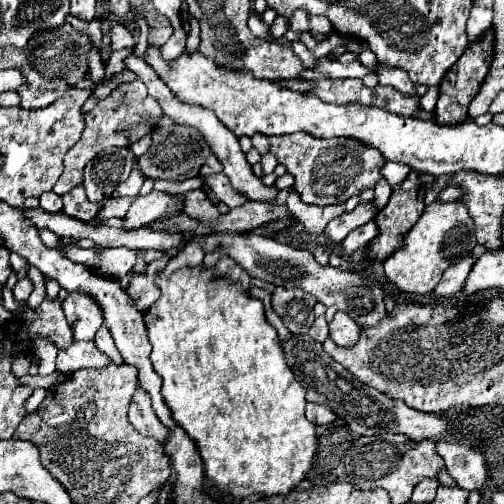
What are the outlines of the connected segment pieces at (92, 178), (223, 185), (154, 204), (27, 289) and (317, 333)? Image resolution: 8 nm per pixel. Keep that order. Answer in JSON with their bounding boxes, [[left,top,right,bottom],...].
[[84,148,136,202],[204,174,248,208],[122,190,172,230],[14,278,32,302],[310,316,328,344]]

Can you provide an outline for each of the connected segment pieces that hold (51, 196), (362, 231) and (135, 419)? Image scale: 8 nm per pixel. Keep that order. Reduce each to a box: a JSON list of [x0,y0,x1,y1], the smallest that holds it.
[[40,192,62,214],[342,220,378,254],[128,388,168,444]]

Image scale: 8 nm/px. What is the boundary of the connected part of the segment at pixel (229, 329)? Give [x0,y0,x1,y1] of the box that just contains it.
[144,266,316,498]

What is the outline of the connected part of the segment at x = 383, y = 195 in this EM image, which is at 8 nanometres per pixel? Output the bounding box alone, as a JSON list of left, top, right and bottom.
[374,178,392,208]

